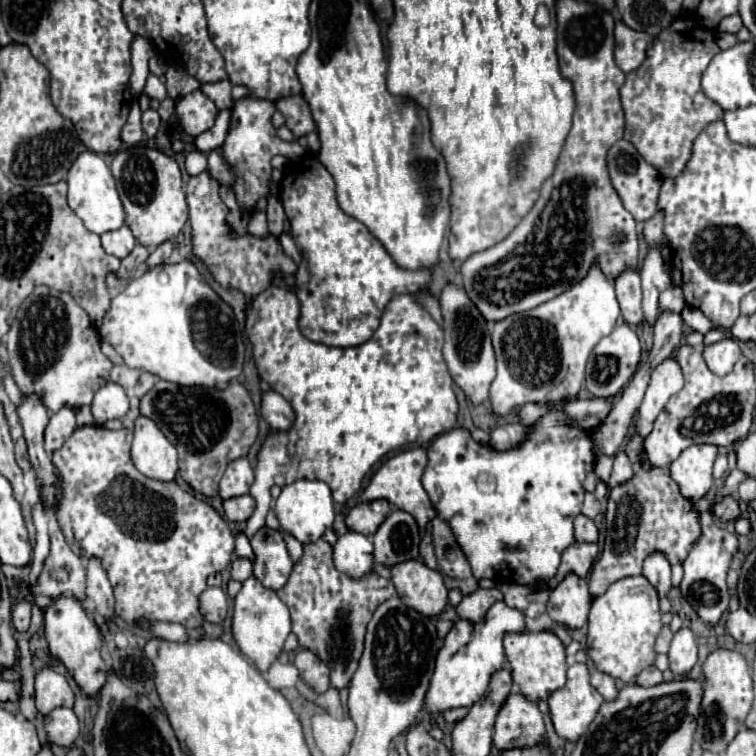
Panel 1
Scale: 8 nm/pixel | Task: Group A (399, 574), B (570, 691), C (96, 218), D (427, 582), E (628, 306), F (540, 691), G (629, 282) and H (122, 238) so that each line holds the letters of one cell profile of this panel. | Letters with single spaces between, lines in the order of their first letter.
A D
B
C
E G
F
H

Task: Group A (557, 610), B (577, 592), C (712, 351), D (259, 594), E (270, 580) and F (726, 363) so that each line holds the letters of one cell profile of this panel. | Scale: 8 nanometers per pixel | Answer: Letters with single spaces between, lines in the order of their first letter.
A B
C F
D
E

